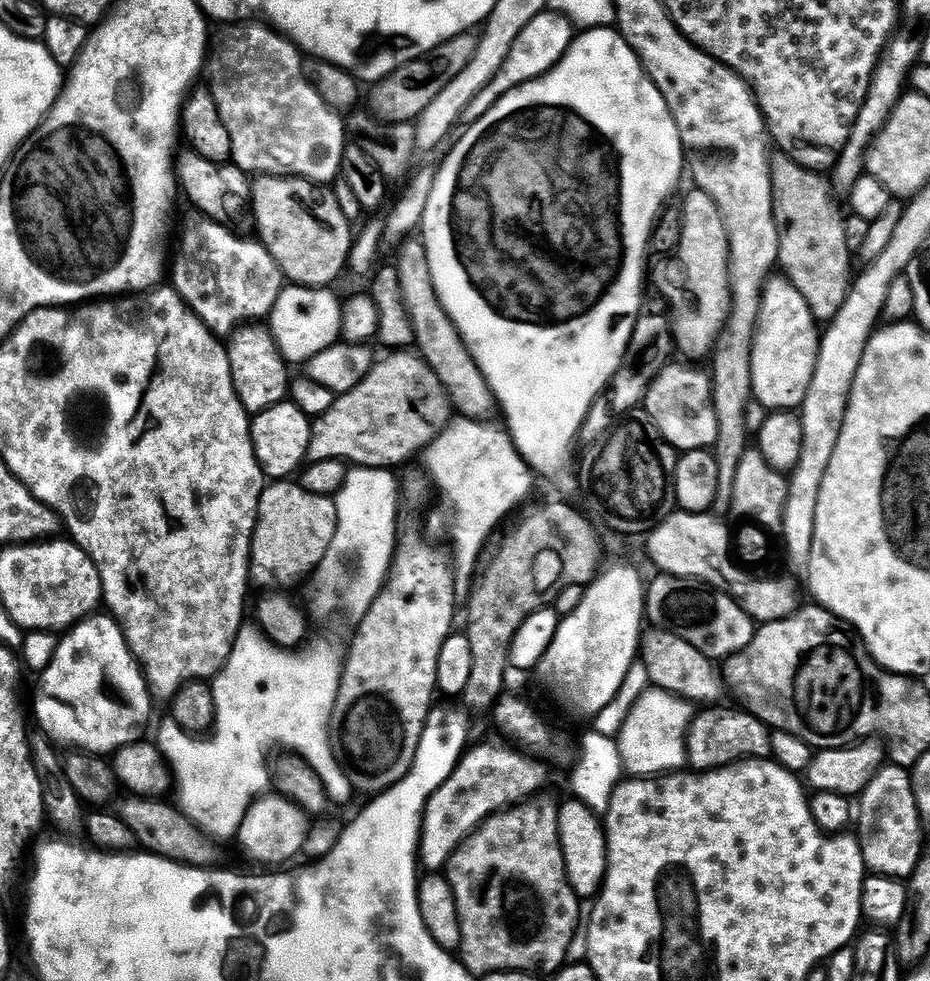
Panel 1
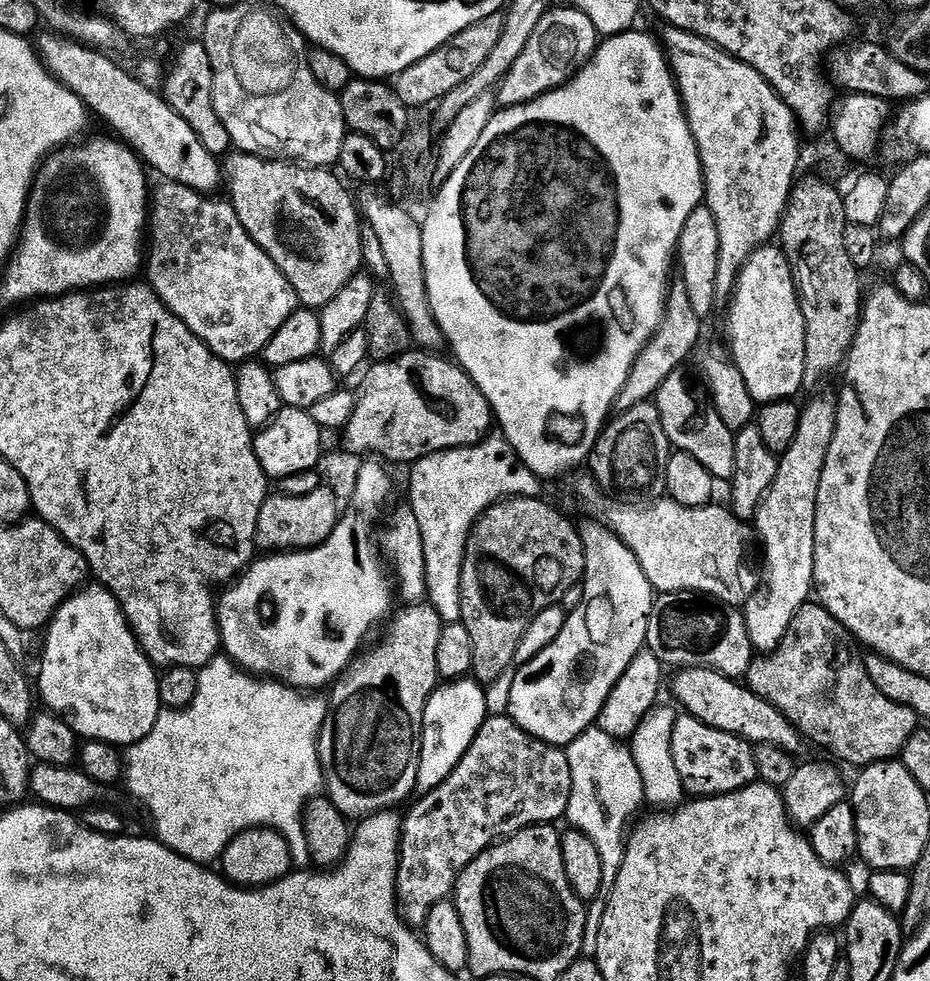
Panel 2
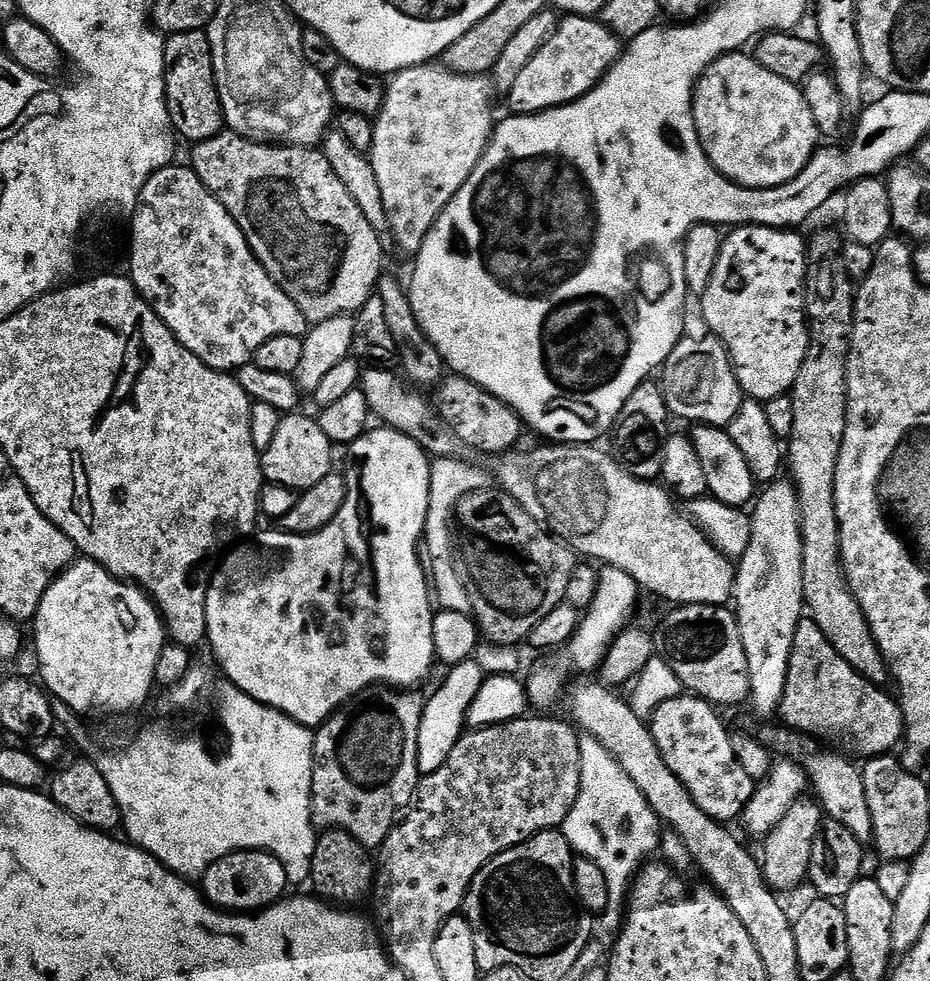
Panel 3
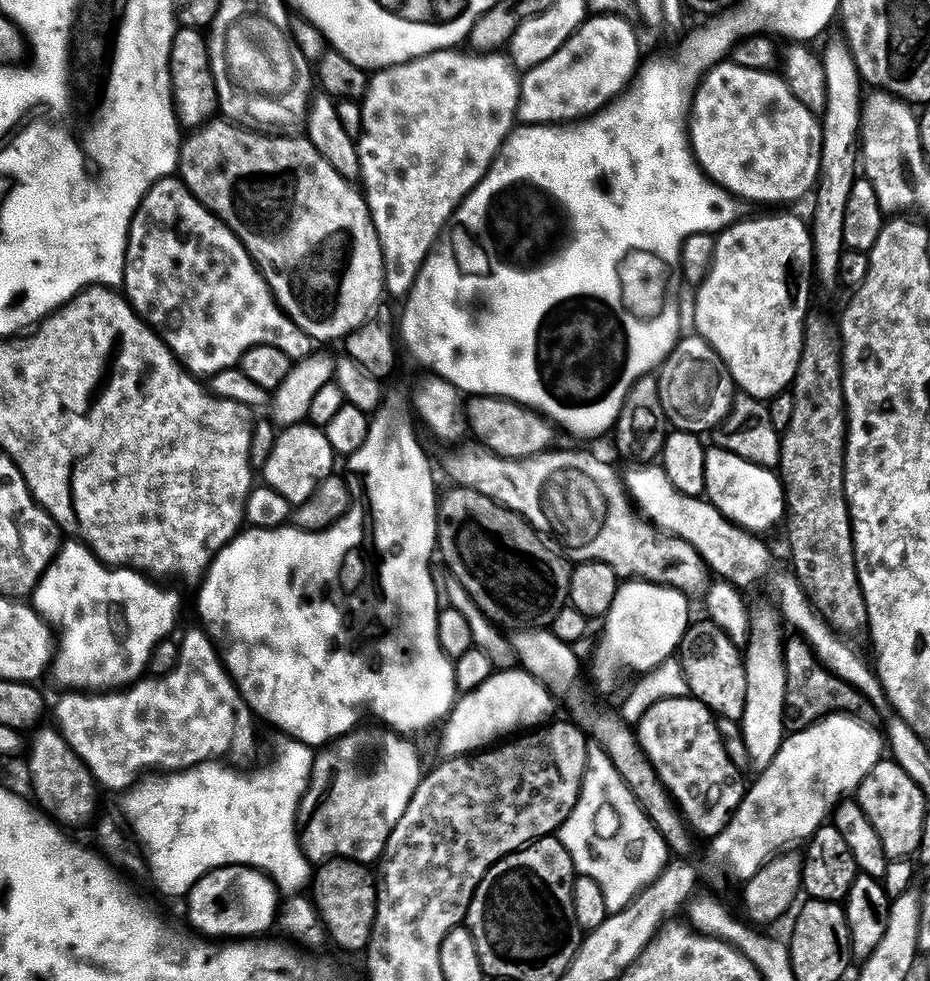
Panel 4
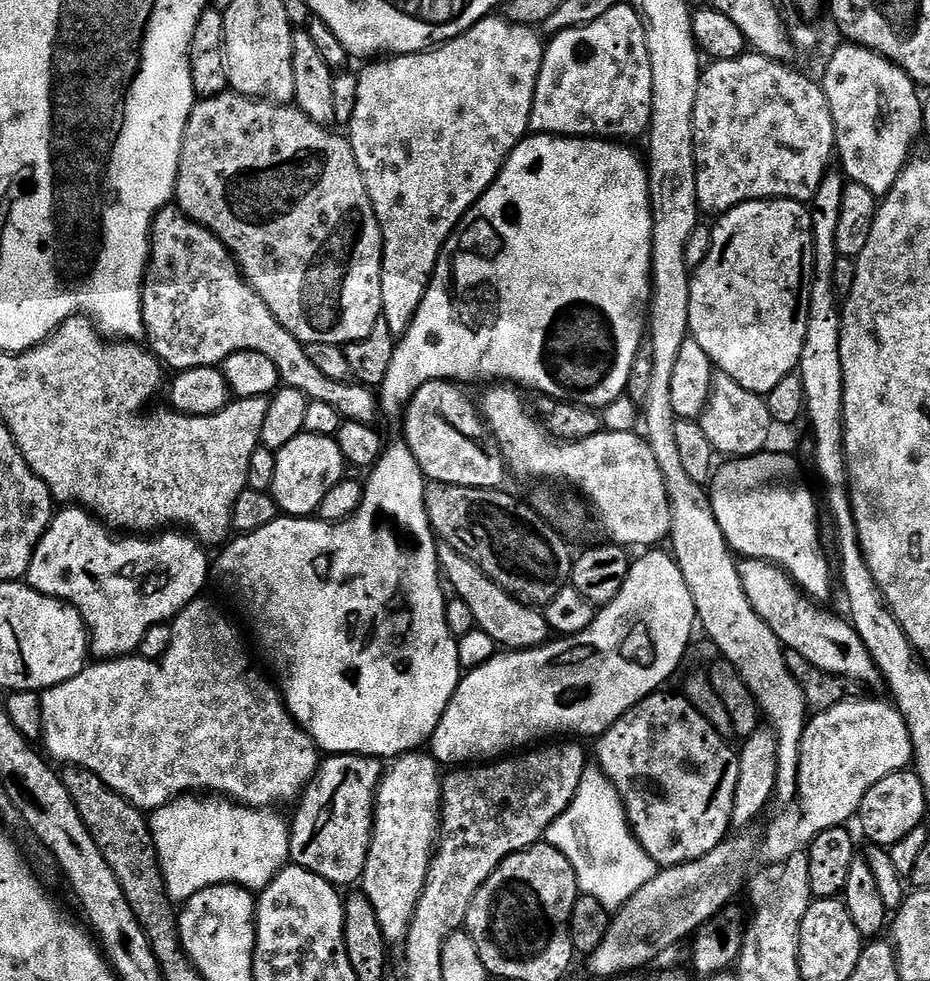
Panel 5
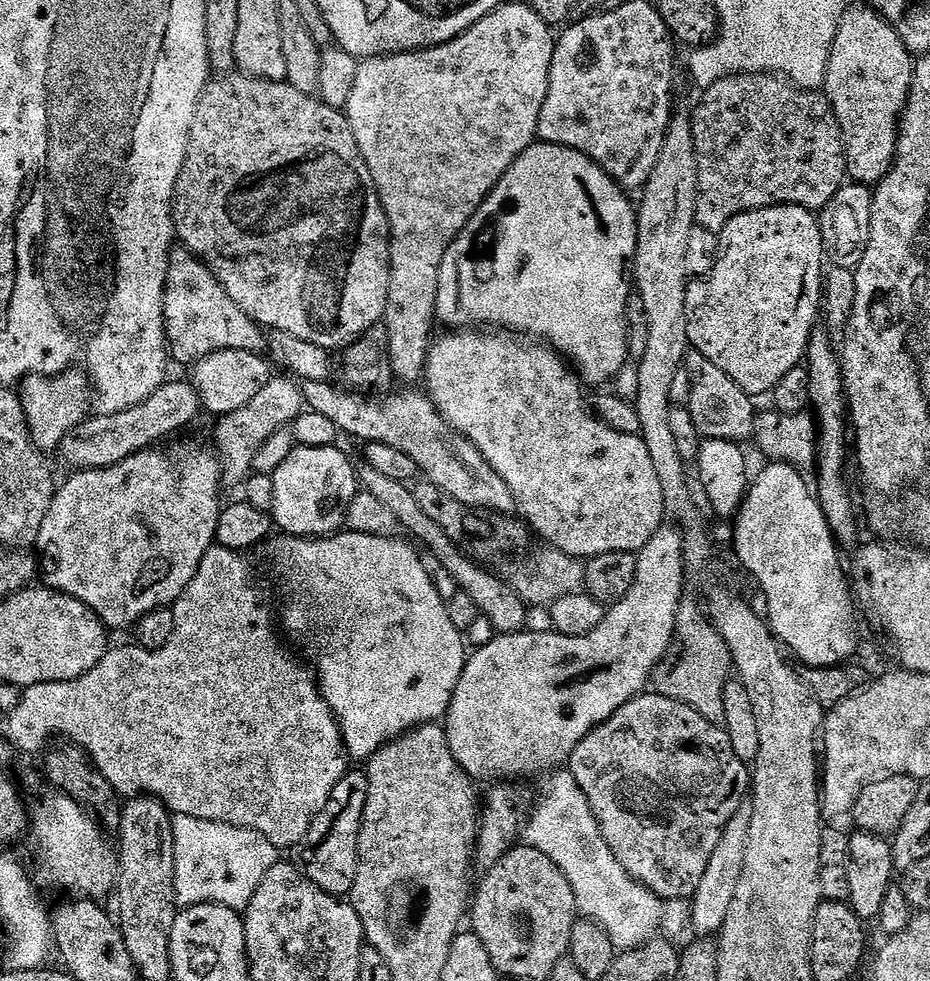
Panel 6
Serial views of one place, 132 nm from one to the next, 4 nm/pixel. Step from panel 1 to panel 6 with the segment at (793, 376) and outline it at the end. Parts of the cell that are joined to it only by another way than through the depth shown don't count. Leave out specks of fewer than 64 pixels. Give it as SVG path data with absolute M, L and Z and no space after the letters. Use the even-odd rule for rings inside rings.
M776 204L772 208L756 208L753 212L743 212L730 218L730 222L726 222L726 226L718 235L720 253L714 262L714 270L710 270L708 276L693 279L688 286L686 294L688 343L695 351L710 358L710 362L714 362L714 366L718 366L718 370L726 370L726 374L730 374L730 378L734 378L734 382L738 382L738 386L742 386L742 390L759 398L763 392L764 395L771 393L778 378L782 378L782 374L786 374L786 370L797 367L805 359L808 351L808 340L814 331L812 323L815 322L816 316L818 320L818 313L822 308L822 281L825 279L826 273L826 257L820 233L820 222L809 209L799 208L797 204Z

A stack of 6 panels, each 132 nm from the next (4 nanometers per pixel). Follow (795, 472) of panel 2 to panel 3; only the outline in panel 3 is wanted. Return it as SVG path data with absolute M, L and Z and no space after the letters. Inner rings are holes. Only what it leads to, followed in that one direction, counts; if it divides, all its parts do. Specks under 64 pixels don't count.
M777 478L767 485L759 493L750 519L752 537L735 569L734 611L750 666L750 704L756 707L758 715L775 717L786 686L794 634L806 612L802 594L800 511L791 479Z

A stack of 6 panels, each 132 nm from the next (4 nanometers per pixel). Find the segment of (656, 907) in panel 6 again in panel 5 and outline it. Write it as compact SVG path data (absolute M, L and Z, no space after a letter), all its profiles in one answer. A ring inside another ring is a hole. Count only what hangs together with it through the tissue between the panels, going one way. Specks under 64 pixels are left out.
M599 767L585 771L570 806L548 827L547 843L554 845L574 866L581 893L598 898L609 913L615 914L656 877L658 866L642 850L628 825L624 800L618 790L604 777Z

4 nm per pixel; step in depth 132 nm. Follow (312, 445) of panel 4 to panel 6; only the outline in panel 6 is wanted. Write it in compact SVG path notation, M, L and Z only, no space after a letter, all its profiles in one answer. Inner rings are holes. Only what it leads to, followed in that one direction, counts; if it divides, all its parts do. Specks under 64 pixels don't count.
M299 446L292 449L290 458L278 466L278 470L272 473L274 482L274 506L272 507L272 519L275 527L281 533L289 536L307 536L319 538L321 536L335 536L345 527L344 519L348 513L350 502L356 497L358 491L358 472L348 461L344 452L339 452L336 446Z

